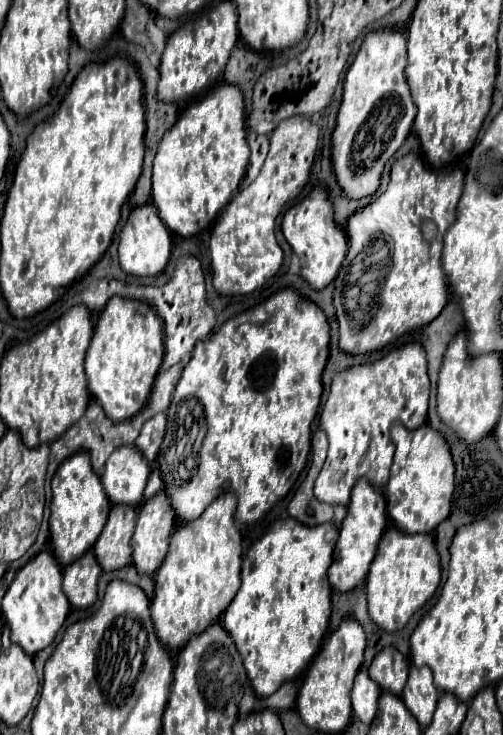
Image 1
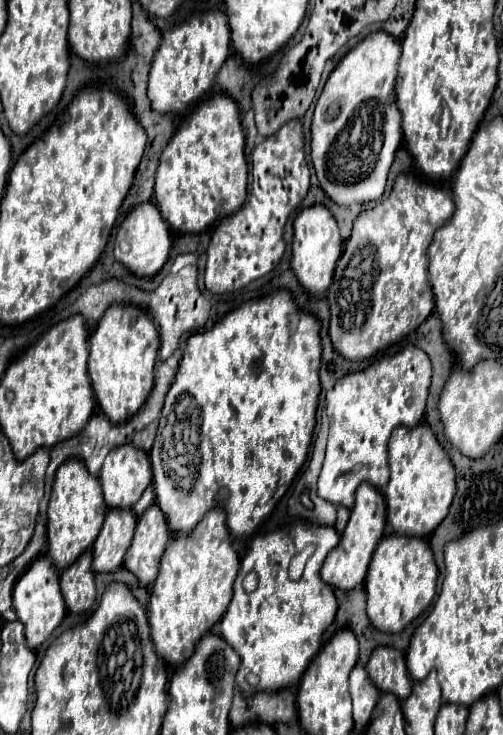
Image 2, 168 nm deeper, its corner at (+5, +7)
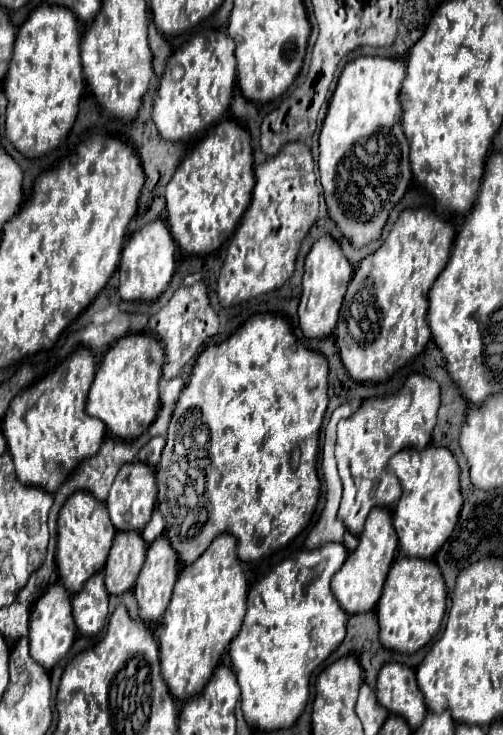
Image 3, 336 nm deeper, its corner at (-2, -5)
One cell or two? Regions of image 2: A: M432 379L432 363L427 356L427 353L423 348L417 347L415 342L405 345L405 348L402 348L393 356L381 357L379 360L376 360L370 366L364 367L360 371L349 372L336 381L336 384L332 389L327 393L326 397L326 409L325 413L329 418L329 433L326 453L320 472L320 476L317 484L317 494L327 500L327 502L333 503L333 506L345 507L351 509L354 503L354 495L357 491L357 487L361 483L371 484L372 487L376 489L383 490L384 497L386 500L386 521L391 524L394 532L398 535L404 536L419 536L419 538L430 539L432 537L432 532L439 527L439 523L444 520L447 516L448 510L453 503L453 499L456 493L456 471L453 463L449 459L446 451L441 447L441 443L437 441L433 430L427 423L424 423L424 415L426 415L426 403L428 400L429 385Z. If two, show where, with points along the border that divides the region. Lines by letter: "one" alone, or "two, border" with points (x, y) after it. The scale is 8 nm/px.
A: two, border (422, 422), (413, 427), (397, 425), (392, 430), (387, 440), (389, 478), (383, 490)

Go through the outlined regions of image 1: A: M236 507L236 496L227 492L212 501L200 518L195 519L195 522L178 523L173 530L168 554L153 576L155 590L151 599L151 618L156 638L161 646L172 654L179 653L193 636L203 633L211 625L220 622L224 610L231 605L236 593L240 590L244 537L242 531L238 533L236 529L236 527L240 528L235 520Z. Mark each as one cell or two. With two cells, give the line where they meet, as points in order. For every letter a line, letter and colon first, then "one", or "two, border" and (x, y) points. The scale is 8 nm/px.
A: one

